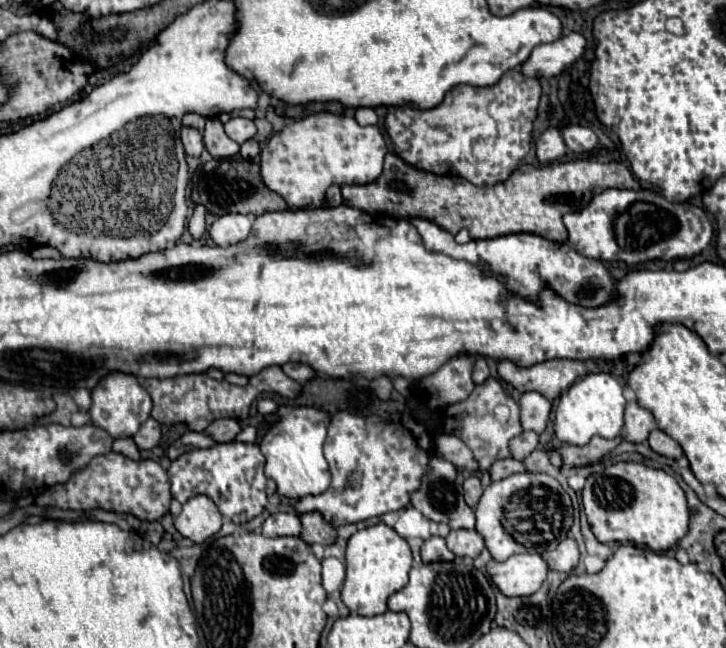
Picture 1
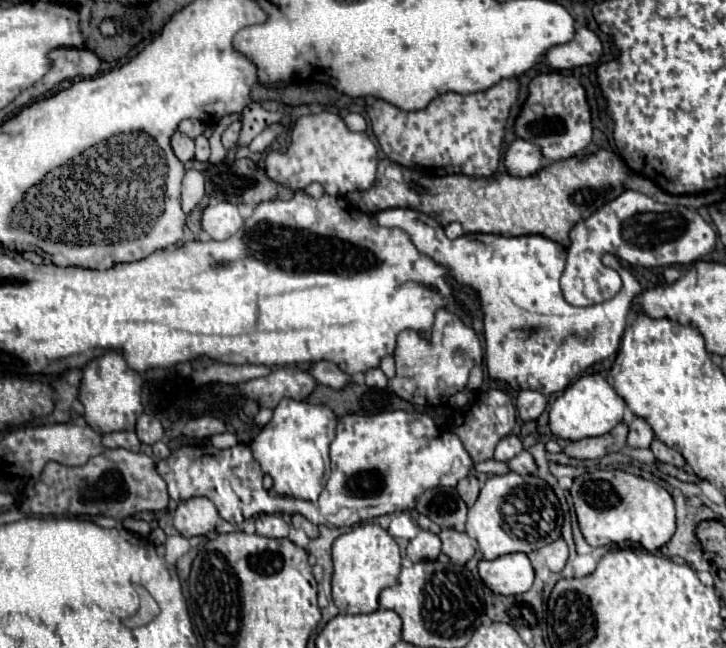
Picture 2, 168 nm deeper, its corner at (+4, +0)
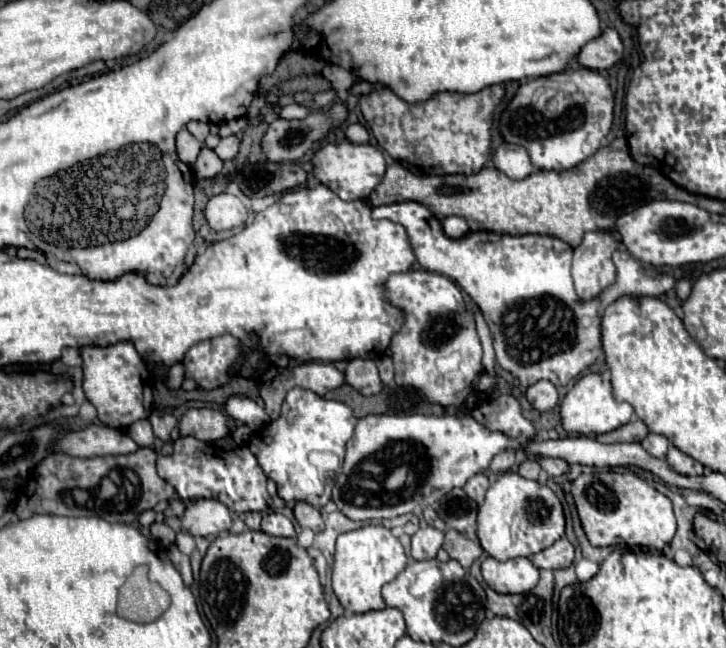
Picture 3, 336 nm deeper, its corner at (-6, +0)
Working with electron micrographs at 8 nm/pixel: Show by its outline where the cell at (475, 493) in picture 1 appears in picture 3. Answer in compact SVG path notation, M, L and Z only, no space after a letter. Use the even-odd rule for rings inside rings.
M475 474L473 478L467 480L467 484L463 486L463 490L467 492L467 496L471 500L475 500L479 506L483 504L483 498L485 498L485 492L489 488L489 480L485 474Z

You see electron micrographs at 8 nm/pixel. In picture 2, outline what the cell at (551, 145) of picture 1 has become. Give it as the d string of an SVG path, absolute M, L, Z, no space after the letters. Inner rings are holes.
M513 140L507 146L507 152L503 156L503 164L507 168L509 176L517 176L517 178L525 178L535 174L541 168L543 156L539 152L539 148L531 142L525 140Z

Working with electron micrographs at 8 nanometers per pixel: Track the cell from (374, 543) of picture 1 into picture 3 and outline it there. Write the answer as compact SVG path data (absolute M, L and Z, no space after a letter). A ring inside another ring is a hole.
M363 526L359 530L345 532L337 538L337 552L333 564L333 590L339 598L341 606L351 612L371 612L383 610L385 600L381 596L381 588L395 580L397 574L407 566L405 550L385 526Z

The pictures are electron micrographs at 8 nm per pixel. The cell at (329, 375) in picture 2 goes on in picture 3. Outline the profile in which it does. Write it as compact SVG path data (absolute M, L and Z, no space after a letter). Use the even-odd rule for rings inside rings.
M351 360L345 368L345 382L363 396L377 394L383 388L373 360Z

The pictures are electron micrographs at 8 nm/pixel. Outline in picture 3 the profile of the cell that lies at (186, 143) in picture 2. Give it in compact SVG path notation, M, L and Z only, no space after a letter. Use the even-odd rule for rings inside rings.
M185 128L177 134L177 156L179 160L183 160L185 164L193 166L197 156L199 156L199 150L201 150L201 142L195 140L195 136L191 136Z

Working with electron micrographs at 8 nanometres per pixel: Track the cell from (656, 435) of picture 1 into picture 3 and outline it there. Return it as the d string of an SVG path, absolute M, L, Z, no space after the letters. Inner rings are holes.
M669 446L669 452L667 452L667 462L677 470L677 472L683 472L683 474L703 474L703 466L693 460L691 456L683 454L681 450L677 450L675 446Z

